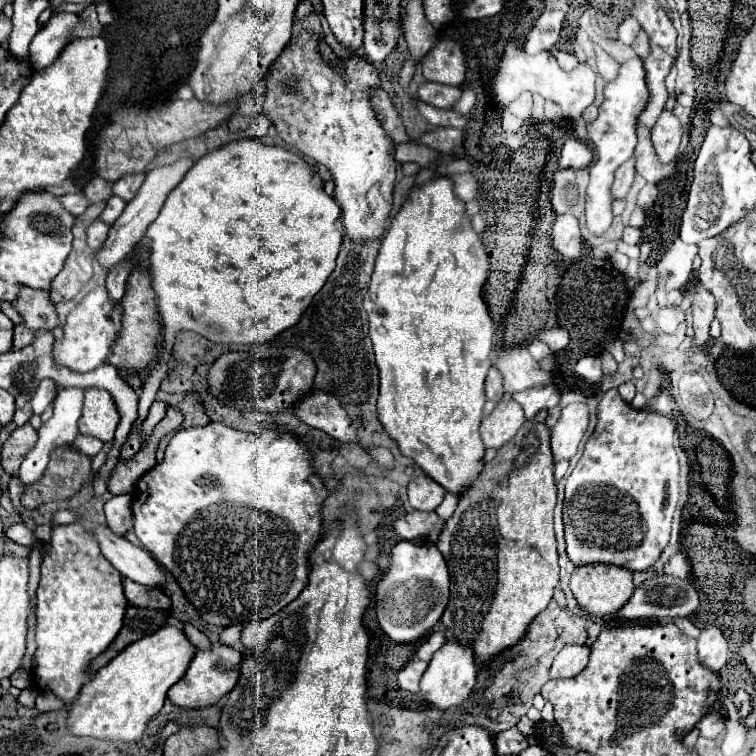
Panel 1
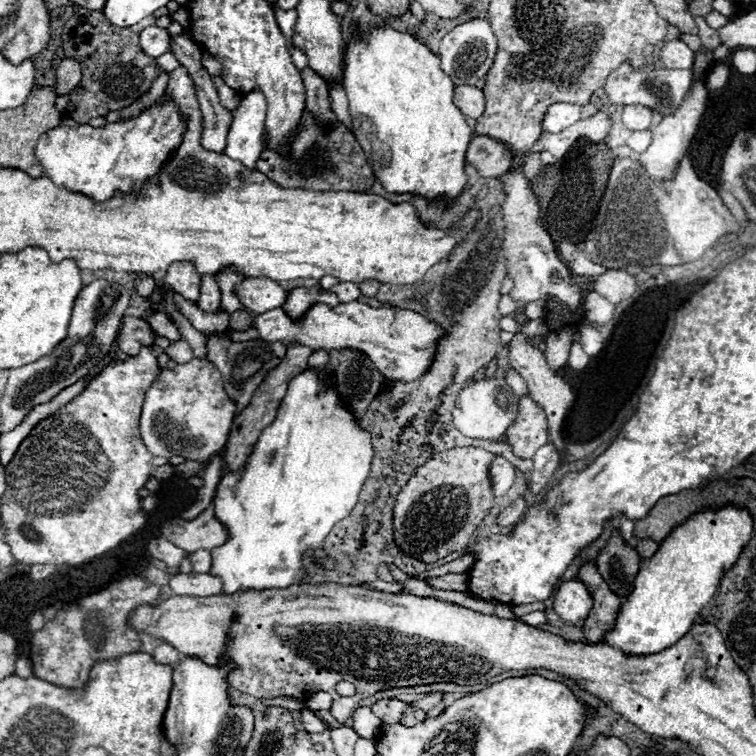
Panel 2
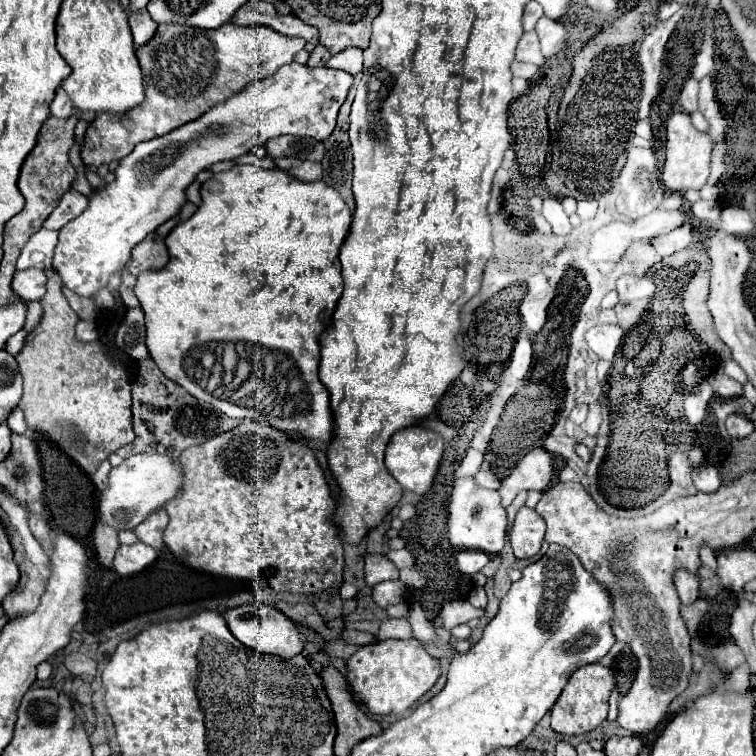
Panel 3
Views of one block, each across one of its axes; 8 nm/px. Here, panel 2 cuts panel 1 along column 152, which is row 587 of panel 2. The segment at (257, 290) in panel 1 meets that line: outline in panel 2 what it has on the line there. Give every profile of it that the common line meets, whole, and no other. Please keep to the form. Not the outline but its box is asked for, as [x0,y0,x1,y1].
[208,370,372,596]

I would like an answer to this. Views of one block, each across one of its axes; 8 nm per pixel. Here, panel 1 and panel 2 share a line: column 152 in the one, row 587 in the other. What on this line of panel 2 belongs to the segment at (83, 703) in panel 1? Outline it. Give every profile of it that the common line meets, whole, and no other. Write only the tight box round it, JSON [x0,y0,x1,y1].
[604,506,754,656]

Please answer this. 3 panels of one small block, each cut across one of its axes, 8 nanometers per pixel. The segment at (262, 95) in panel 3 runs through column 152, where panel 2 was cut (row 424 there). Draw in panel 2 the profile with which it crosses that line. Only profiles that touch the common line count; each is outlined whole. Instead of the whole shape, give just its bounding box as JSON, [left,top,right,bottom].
[140,358,236,460]

